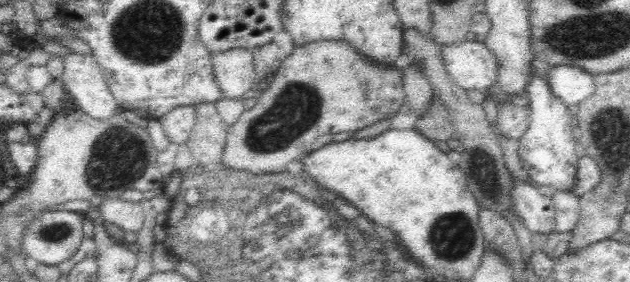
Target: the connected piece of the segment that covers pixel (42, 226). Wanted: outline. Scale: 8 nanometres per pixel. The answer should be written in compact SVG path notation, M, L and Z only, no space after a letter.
M55 209L53 212L41 214L23 234L23 251L32 264L56 266L71 259L80 248L84 238L83 218L79 212L67 212Z

